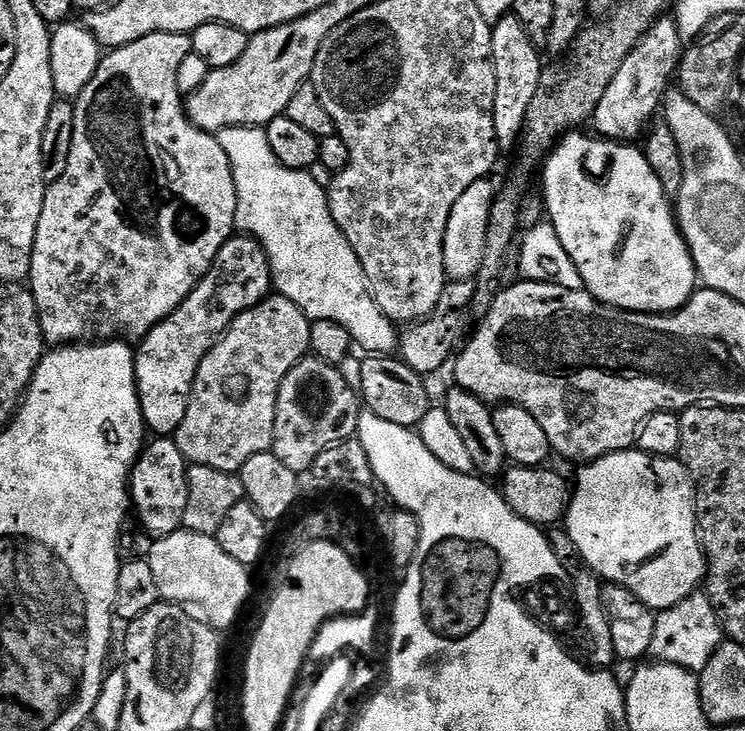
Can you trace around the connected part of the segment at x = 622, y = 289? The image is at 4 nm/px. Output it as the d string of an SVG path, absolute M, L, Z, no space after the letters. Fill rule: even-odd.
M580 130L569 132L553 147L542 165L542 204L547 215L548 212L552 215L550 223L562 246L566 246L566 254L578 266L585 289L603 304L627 312L677 312L697 291L698 277L692 252L680 232L670 198L662 190L662 182L658 182L658 174L650 170L650 162L639 147L584 134Z

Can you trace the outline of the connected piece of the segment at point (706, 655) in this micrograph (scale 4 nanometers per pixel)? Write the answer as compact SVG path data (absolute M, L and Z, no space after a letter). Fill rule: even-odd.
M697 590L678 602L678 606L665 608L657 615L654 642L650 642L648 656L661 664L682 666L699 674L724 639L724 629L720 626L720 619L710 598L703 591Z

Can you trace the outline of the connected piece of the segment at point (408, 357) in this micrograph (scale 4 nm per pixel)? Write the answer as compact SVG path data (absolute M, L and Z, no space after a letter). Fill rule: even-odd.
M475 279L448 280L442 290L442 298L438 298L435 310L425 320L417 320L415 324L407 325L399 333L398 356L406 366L410 366L410 370L428 378L431 377L431 372L438 371L448 359L449 363L457 355L466 336L464 323L470 320L475 293Z

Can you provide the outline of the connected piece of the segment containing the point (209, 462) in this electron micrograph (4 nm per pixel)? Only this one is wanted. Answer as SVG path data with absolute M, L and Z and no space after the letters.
M269 294L261 304L234 318L206 358L202 358L202 366L198 366L198 374L194 378L190 406L186 406L186 418L182 418L182 426L178 426L174 437L178 450L182 450L189 465L201 464L236 474L243 464L254 458L254 454L271 449L278 390L282 386L282 378L286 378L286 374L309 355L311 329L312 321L307 314L294 306L290 298L279 294Z

